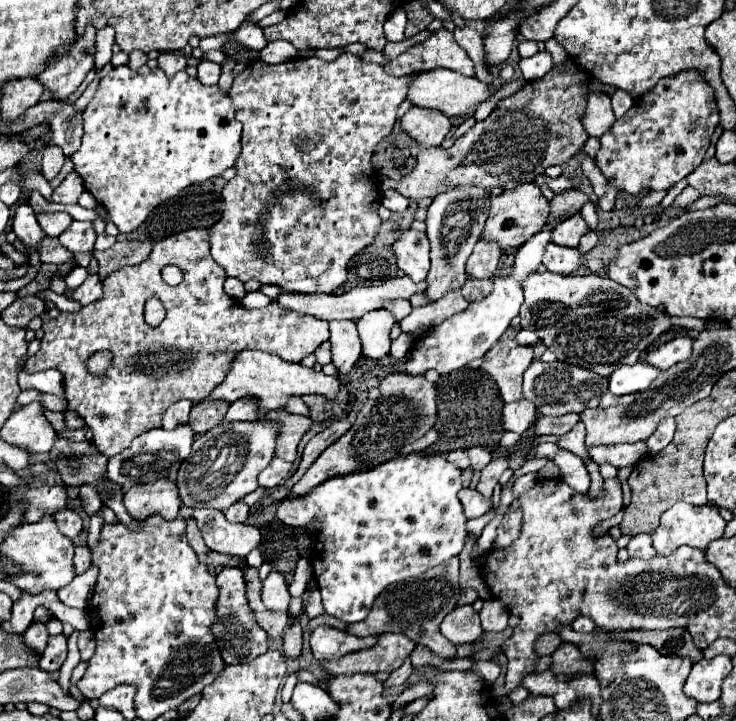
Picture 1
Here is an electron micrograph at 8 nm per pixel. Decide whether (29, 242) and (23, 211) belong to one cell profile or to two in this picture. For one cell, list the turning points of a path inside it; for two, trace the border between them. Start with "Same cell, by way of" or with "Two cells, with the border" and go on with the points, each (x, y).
Same cell, by way of (28, 241)

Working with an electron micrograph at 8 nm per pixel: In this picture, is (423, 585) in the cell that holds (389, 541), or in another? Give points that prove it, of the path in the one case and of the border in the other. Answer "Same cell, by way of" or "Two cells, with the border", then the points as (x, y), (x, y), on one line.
Two cells, with the border (372, 608), (378, 596), (393, 583), (414, 579), (430, 570), (430, 568), (434, 568), (434, 566), (449, 560), (451, 557), (459, 556)

